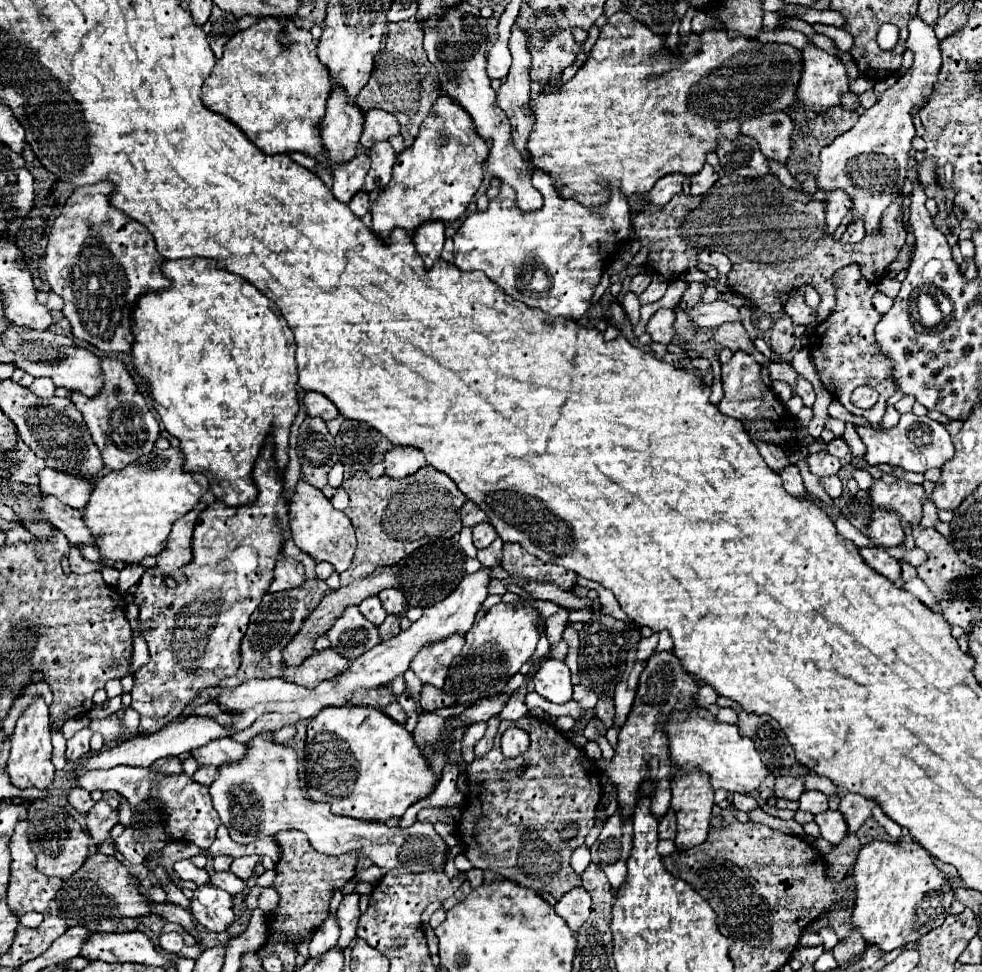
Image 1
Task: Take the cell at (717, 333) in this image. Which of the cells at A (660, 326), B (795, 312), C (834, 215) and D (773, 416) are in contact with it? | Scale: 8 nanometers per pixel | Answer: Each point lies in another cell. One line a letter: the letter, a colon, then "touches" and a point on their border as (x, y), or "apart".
A: apart
B: apart
C: apart
D: touches (749, 354)

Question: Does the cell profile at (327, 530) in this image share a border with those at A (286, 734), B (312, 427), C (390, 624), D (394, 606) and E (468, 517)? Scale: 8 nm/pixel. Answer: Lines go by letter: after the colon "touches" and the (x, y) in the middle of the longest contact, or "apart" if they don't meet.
A: apart
B: touches (311, 484)
C: apart
D: apart
E: apart

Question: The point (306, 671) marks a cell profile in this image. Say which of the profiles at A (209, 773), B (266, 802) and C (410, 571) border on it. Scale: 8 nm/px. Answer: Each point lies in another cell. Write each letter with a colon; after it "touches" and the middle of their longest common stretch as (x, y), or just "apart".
A: apart
B: apart
C: touches (303, 659)

